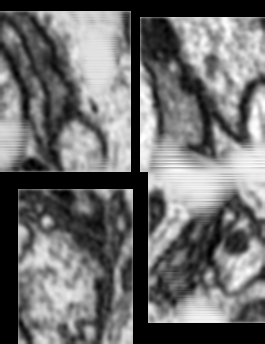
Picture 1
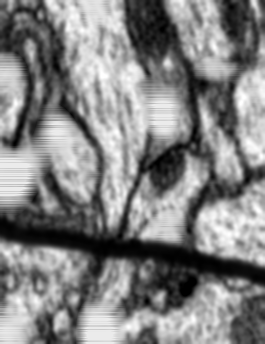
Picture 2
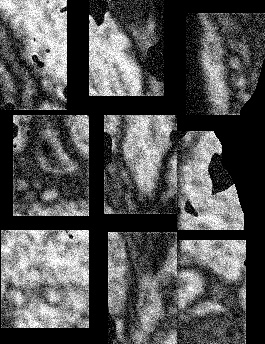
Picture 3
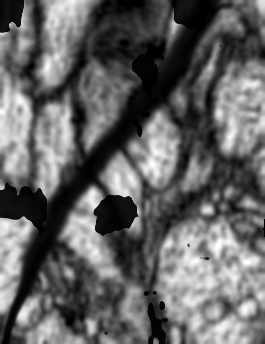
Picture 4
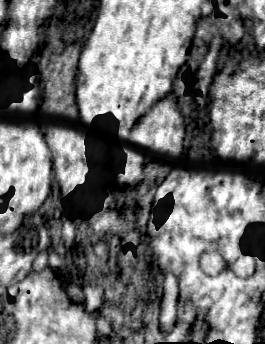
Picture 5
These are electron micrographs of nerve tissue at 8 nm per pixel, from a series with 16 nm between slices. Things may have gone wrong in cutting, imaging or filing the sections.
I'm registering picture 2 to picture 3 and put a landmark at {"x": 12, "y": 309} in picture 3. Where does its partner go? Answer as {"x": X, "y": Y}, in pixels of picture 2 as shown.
{"x": 3, "y": 294}

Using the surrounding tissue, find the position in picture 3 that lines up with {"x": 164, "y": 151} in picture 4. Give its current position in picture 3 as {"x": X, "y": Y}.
{"x": 82, "y": 131}

